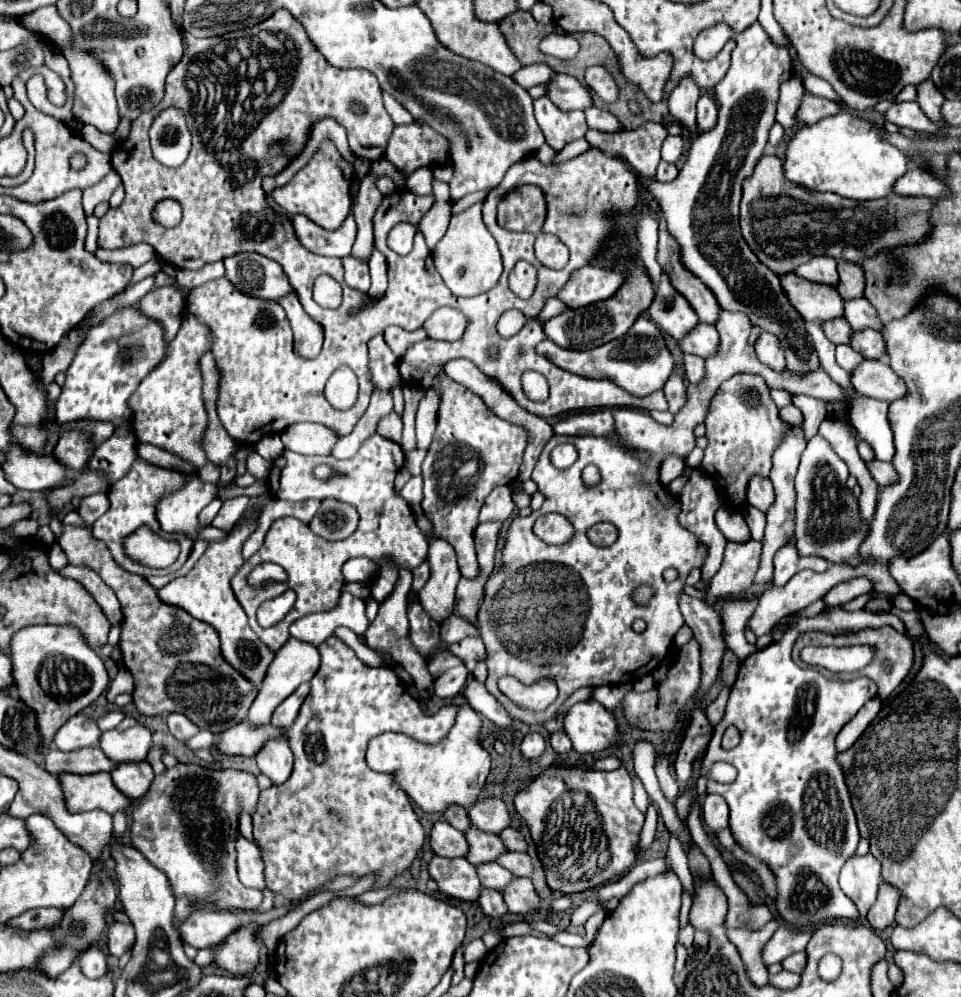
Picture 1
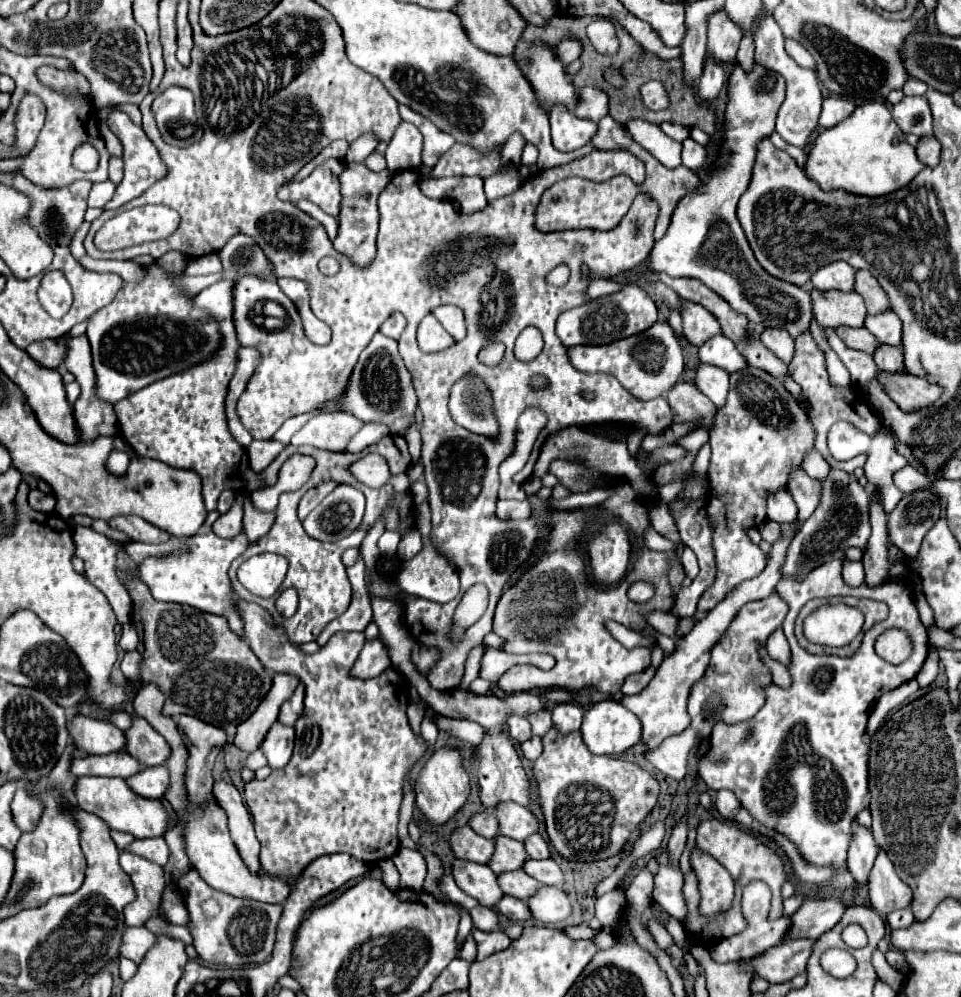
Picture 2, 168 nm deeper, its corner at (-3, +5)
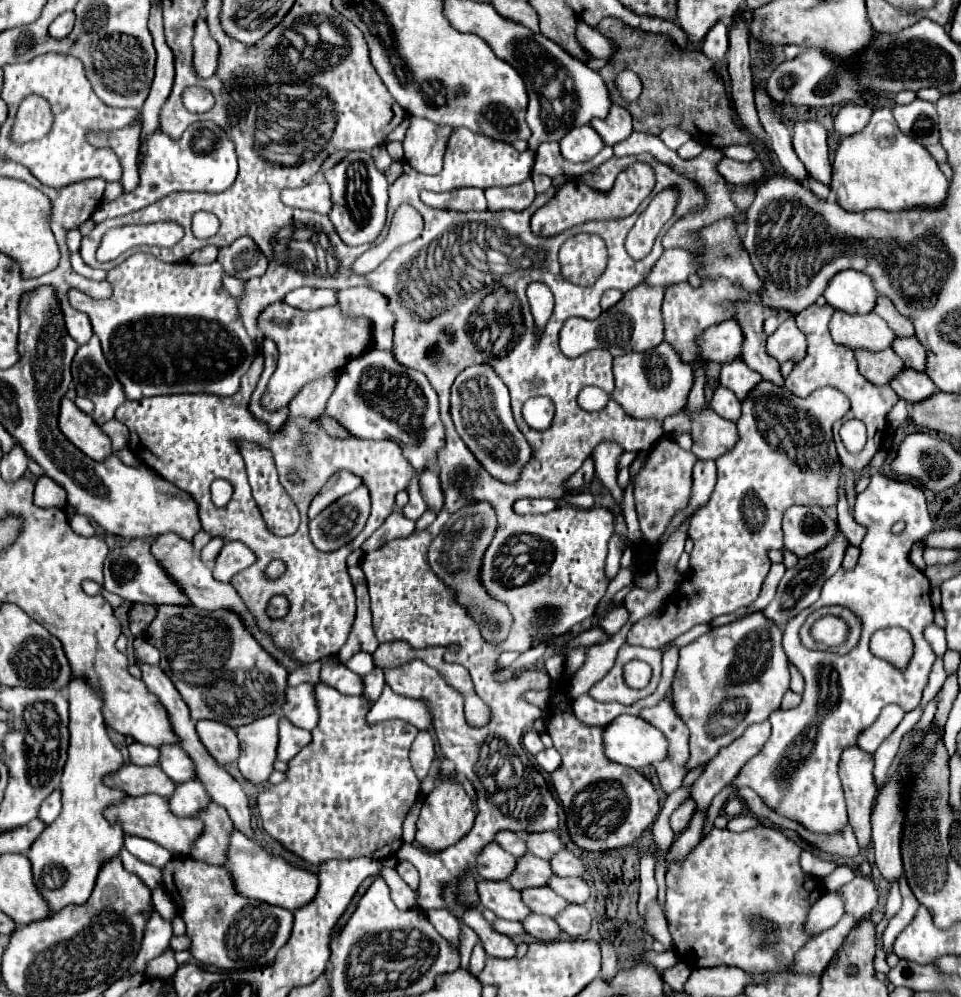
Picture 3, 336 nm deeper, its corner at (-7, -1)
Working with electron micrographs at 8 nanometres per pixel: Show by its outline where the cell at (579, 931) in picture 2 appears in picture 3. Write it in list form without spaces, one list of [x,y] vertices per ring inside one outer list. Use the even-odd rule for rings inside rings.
[[[601,939],[601,953],[603,953],[603,969],[601,969],[601,977],[605,981],[611,981],[613,975],[617,973],[617,951],[615,951],[615,943],[611,939]]]

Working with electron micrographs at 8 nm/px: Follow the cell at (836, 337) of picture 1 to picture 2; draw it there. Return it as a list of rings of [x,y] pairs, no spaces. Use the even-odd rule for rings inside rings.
[[[865,327],[863,329],[837,329],[837,335],[851,349],[857,349],[857,351],[863,351],[863,353],[869,353],[869,355],[873,355],[877,351],[877,347],[881,345]]]

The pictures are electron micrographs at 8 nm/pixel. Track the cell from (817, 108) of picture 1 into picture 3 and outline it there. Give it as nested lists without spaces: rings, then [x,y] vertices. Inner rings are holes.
[[[847,103],[839,109],[839,113],[835,115],[833,119],[833,127],[835,127],[835,133],[839,135],[853,135],[853,133],[859,133],[871,119],[871,105],[867,103]]]

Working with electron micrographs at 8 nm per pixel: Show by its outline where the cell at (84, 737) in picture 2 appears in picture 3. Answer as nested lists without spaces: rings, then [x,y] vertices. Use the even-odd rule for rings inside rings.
[[[131,743],[127,745],[129,751],[129,761],[135,765],[157,765],[159,759],[159,749],[143,743]]]

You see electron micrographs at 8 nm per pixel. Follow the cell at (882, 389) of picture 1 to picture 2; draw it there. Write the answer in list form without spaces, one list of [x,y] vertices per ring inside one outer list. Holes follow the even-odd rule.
[[[885,375],[885,391],[887,395],[901,407],[905,413],[917,413],[923,407],[933,405],[943,389],[939,385],[933,385],[921,377],[915,375]]]

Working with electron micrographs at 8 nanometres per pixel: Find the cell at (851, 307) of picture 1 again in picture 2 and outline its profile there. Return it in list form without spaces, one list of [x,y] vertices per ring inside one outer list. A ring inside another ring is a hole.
[[[893,311],[879,313],[879,317],[867,317],[865,327],[879,339],[879,343],[901,347],[901,321]]]

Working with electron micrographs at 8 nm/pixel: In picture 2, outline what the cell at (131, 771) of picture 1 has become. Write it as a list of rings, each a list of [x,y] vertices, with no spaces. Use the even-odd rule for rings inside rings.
[[[163,765],[155,769],[145,767],[139,777],[131,777],[131,781],[127,783],[131,785],[131,789],[135,789],[135,793],[147,799],[161,799],[169,789],[169,771]]]

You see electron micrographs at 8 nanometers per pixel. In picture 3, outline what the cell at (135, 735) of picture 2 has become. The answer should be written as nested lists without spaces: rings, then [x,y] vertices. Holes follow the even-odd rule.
[[[179,745],[159,747],[159,751],[161,751],[159,767],[163,769],[163,773],[169,779],[173,779],[175,783],[183,783],[183,781],[193,779],[193,763]]]

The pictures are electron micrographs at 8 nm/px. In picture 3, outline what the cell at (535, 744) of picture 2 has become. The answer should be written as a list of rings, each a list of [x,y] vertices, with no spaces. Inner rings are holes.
[[[551,747],[551,749],[543,749],[539,755],[535,755],[535,763],[539,769],[551,773],[561,765],[561,755]]]

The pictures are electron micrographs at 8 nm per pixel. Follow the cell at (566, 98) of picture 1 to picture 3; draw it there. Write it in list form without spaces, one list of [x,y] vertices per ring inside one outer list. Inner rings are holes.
[[[615,103],[611,105],[607,119],[593,119],[591,127],[601,135],[605,145],[615,145],[615,143],[627,139],[633,131],[629,111],[625,107],[615,105]]]

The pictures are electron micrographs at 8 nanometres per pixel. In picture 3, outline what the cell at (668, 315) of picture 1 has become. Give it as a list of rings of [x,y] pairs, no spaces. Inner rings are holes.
[[[727,319],[723,323],[717,323],[715,327],[703,331],[703,335],[699,335],[697,343],[699,343],[699,353],[705,359],[725,363],[735,357],[741,357],[743,333],[741,333],[741,327],[733,319]]]

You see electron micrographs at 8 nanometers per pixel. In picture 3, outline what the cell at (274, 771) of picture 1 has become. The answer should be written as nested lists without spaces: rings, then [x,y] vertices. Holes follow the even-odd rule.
[[[287,719],[279,721],[279,747],[277,747],[277,759],[279,761],[291,761],[307,743],[311,741],[311,733],[305,729],[299,729],[291,725]]]

